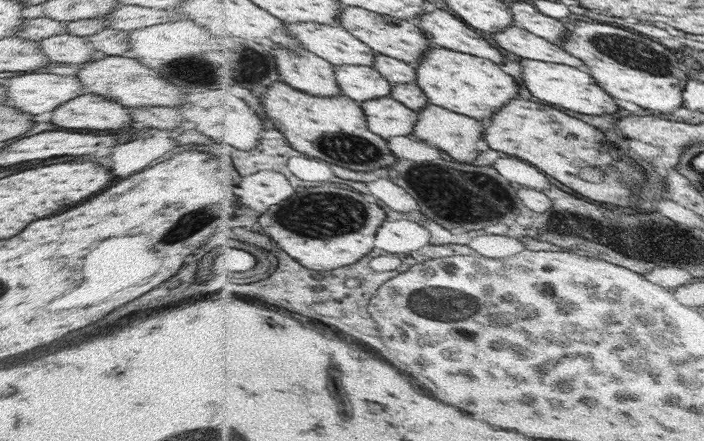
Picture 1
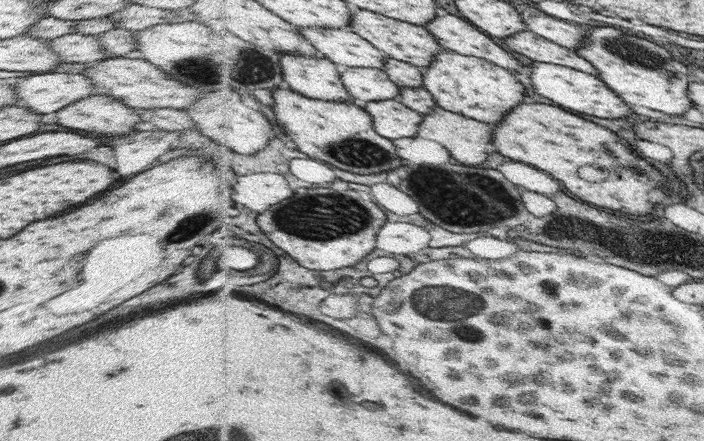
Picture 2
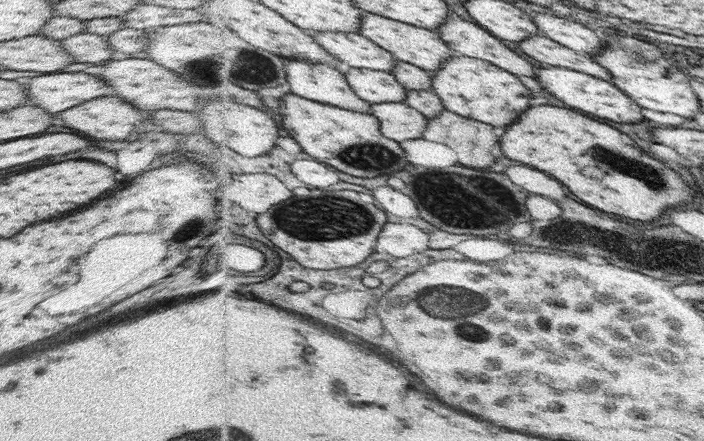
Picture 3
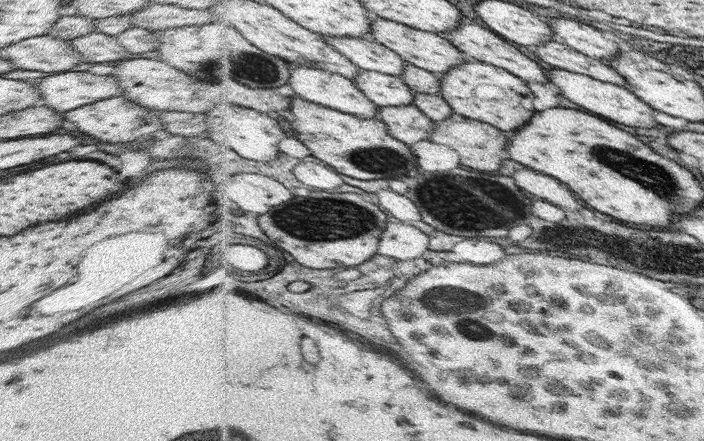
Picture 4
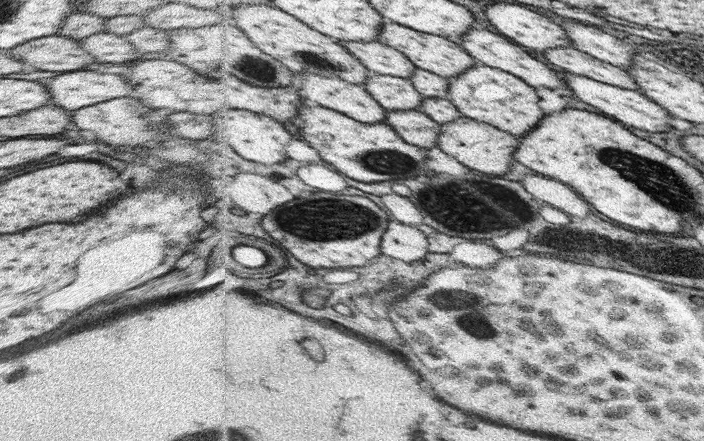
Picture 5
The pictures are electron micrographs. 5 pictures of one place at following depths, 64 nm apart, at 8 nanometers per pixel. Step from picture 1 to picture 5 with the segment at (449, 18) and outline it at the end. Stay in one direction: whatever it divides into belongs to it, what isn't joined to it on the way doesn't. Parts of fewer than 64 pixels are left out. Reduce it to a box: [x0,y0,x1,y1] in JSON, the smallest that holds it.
[458,28,570,94]

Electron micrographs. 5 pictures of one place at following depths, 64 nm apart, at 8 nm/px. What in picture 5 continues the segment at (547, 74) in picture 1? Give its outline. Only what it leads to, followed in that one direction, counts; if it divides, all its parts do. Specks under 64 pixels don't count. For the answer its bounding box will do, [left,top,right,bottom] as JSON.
[561,71,674,132]

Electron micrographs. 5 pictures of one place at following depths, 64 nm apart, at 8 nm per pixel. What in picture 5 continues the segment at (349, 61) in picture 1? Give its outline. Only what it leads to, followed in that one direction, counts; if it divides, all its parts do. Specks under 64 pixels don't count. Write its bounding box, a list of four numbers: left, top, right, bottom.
[339,41,418,79]

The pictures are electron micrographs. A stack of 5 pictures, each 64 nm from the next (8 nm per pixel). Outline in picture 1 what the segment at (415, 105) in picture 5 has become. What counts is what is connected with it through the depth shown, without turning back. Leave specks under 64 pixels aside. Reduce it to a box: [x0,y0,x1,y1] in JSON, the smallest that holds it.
[336,65,394,103]

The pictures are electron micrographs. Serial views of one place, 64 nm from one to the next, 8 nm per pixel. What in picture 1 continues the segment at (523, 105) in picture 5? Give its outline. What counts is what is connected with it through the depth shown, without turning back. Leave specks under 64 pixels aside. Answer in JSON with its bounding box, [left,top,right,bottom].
[414,45,522,121]

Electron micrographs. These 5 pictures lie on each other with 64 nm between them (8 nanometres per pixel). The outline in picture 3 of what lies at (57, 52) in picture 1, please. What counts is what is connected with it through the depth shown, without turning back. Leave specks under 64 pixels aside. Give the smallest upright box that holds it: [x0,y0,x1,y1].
[60,31,118,65]

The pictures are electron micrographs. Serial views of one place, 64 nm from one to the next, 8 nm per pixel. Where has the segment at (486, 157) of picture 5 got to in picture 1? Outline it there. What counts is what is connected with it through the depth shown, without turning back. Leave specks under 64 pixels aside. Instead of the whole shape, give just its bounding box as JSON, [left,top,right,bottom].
[415,103,483,163]

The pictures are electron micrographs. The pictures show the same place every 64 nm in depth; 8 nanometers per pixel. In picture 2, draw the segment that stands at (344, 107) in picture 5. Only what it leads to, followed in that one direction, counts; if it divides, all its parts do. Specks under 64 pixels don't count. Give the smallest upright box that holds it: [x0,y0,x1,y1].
[281,53,366,108]

